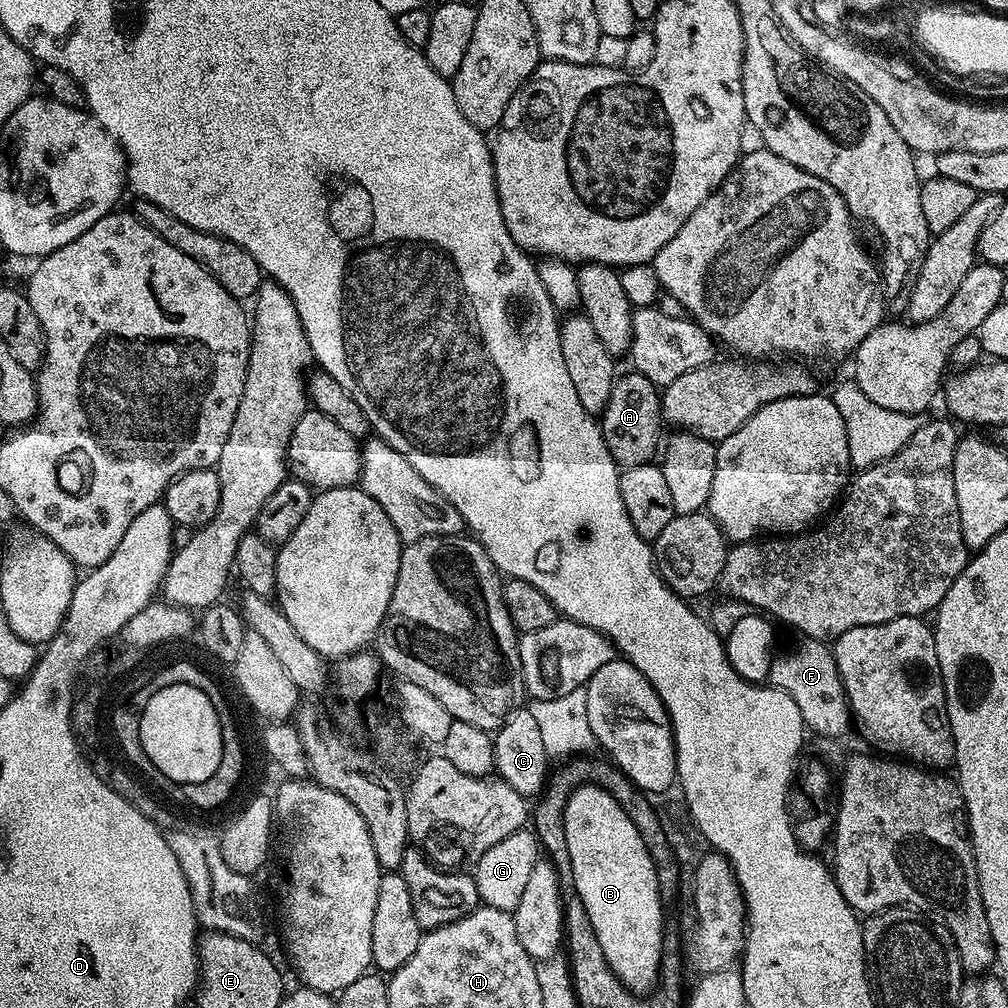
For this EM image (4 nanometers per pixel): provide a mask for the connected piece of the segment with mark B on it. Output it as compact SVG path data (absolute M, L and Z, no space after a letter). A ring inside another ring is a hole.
M587 783L575 788L566 802L564 833L576 897L590 918L590 926L594 926L594 934L598 934L608 970L628 991L651 993L660 978L666 904L660 899L660 879L638 826L626 818L626 810L608 791Z

